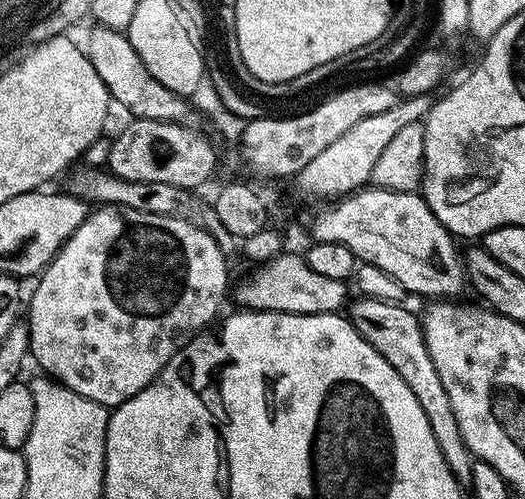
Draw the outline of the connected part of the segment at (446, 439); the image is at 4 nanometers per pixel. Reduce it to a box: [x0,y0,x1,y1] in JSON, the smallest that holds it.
[349,296,473,483]

